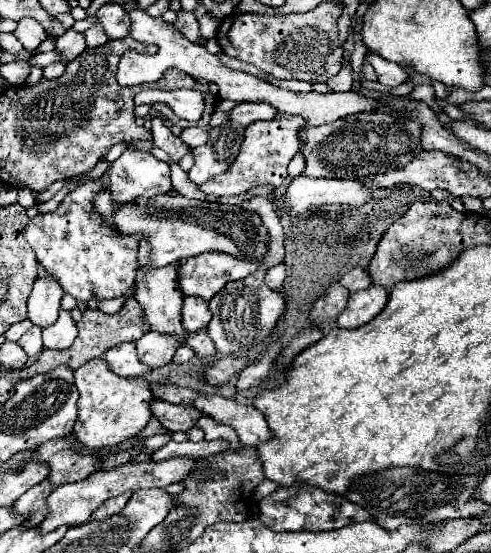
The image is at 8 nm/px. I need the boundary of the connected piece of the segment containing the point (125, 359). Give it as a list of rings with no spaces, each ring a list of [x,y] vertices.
[[[119,343],[119,345],[111,347],[107,353],[103,353],[101,359],[109,365],[109,369],[113,373],[117,373],[121,377],[135,377],[135,375],[151,371],[149,367],[141,365],[141,361],[137,359],[135,343]]]

